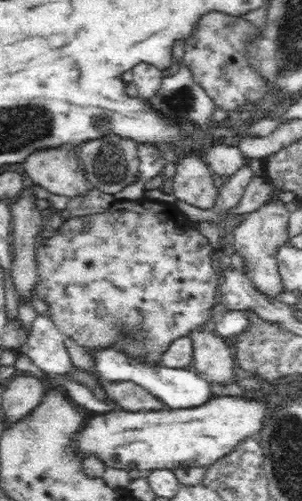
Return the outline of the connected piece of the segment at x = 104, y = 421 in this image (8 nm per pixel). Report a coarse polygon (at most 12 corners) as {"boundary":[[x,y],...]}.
{"boundary":[[216,396],[91,416],[76,440],[108,468],[209,467],[269,407]]}

